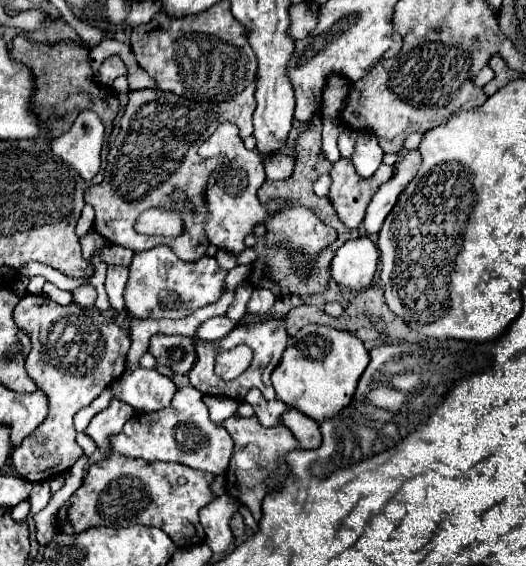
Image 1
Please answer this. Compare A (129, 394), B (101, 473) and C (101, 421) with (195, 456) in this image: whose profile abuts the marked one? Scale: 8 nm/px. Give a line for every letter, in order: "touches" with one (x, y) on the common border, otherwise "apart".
A: touches (158, 410)
B: touches (163, 461)
C: touches (118, 432)

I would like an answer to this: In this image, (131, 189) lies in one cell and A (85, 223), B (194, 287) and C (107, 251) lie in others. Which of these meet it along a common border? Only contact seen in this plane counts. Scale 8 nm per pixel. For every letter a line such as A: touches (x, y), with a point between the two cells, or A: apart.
A: touches (94, 211)
B: touches (173, 252)
C: touches (121, 246)

